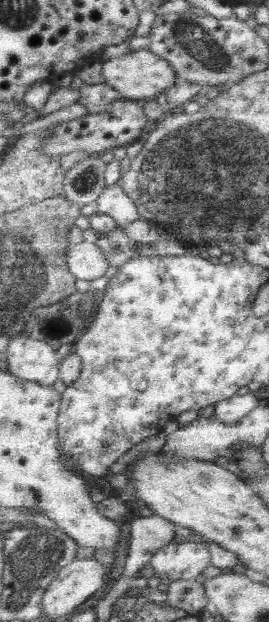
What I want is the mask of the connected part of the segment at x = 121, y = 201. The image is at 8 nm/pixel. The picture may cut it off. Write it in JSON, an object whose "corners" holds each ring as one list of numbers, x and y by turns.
{"corners":[[120,183,106,186,100,197,93,203,82,207,81,212,89,217,94,214,110,216,121,228,127,223,141,219,138,207,128,197,127,192,121,187]]}

